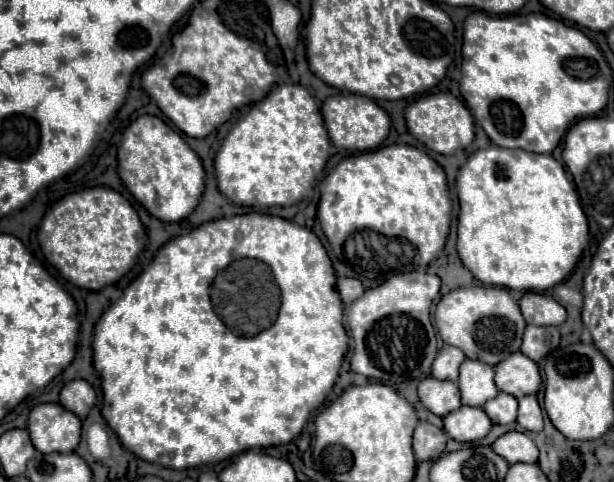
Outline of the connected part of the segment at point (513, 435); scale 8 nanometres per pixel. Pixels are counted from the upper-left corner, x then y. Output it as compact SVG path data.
M510 431L498 437L492 445L494 453L504 457L510 465L512 463L536 463L538 461L538 447L526 433Z

